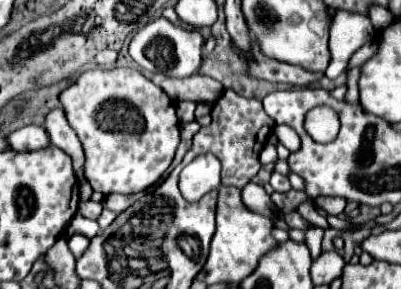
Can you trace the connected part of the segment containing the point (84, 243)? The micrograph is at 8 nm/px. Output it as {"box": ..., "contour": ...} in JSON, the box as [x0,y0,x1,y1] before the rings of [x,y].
{"box":[69,234,89,258],"contour":[[[71,234],[69,236],[69,248],[71,248],[71,252],[75,254],[75,258],[79,258],[83,252],[85,252],[85,248],[89,246],[89,238],[87,236],[83,236],[83,234]]]}

